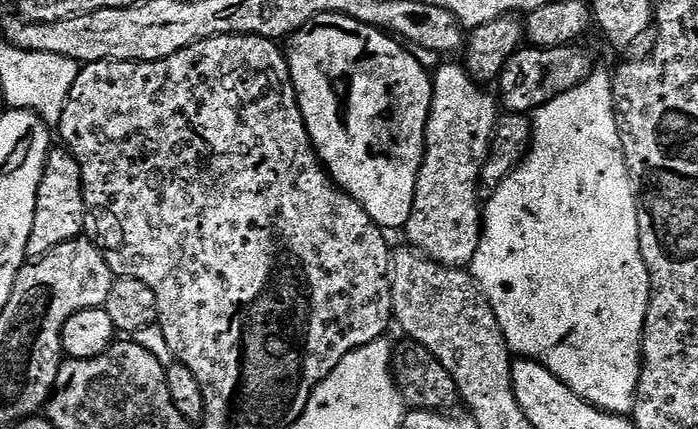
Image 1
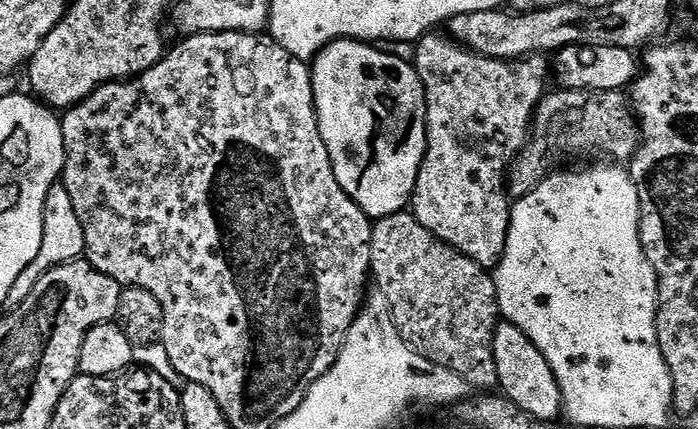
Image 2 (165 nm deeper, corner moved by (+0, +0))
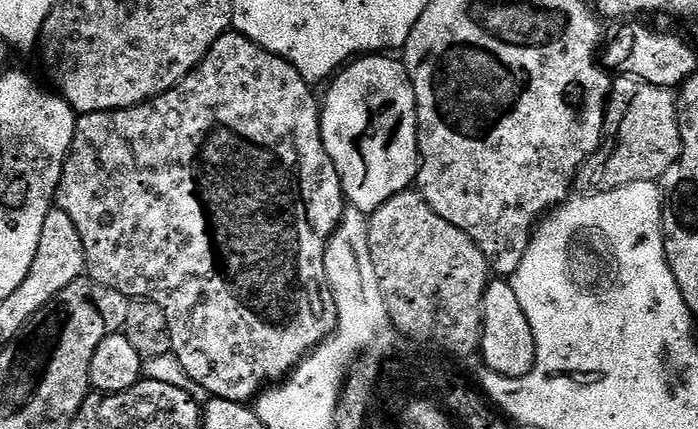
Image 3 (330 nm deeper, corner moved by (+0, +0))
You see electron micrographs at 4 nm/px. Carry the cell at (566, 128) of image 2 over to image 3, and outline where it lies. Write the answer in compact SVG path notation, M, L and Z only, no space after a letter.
M617 75L608 95L603 145L580 169L579 183L588 184L587 191L595 194L618 190L630 182L658 182L680 157L681 146L677 93L654 86L646 78Z

